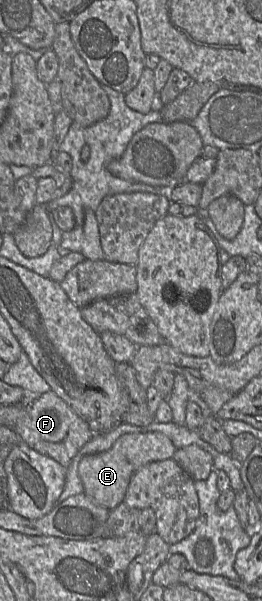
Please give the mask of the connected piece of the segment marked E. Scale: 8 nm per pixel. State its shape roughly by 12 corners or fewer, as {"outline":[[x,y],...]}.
{"outline":[[161,432],[124,434],[82,458],[84,494],[113,510],[139,468],[171,459]]}

